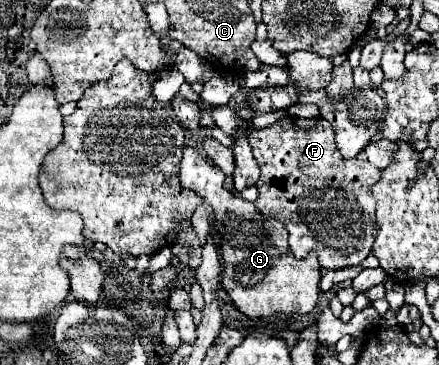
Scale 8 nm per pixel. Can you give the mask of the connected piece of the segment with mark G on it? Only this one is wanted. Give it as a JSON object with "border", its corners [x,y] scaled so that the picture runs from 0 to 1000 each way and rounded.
{"border":[[[417,405],[408,493],[417,515],[449,526],[485,570],[508,718],[503,773],[517,778],[526,822],[554,860],[567,871],[608,871],[636,855],[704,860],[718,844],[731,800],[727,712],[718,696],[672,707],[658,679],[658,641],[636,603],[608,597],[576,553],[522,526],[508,510],[508,471],[444,405]]]}

